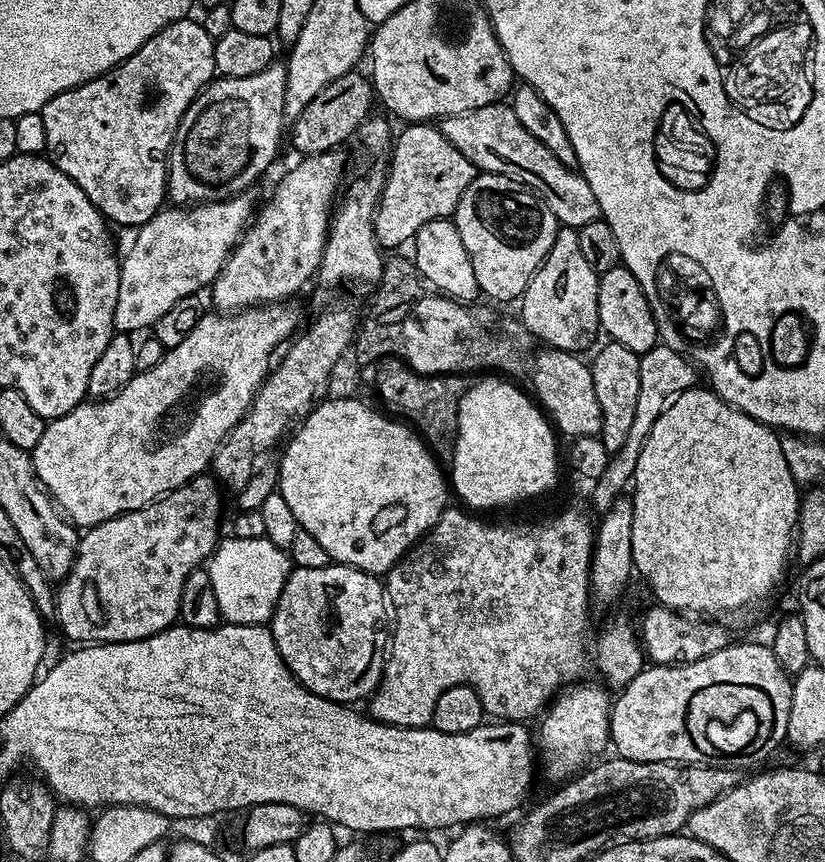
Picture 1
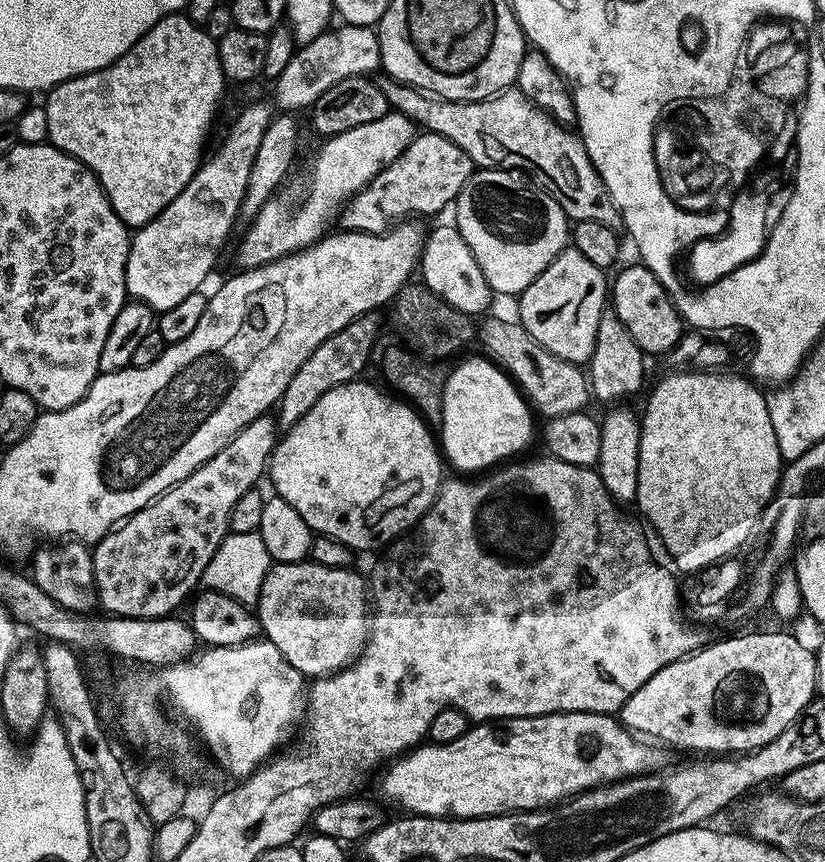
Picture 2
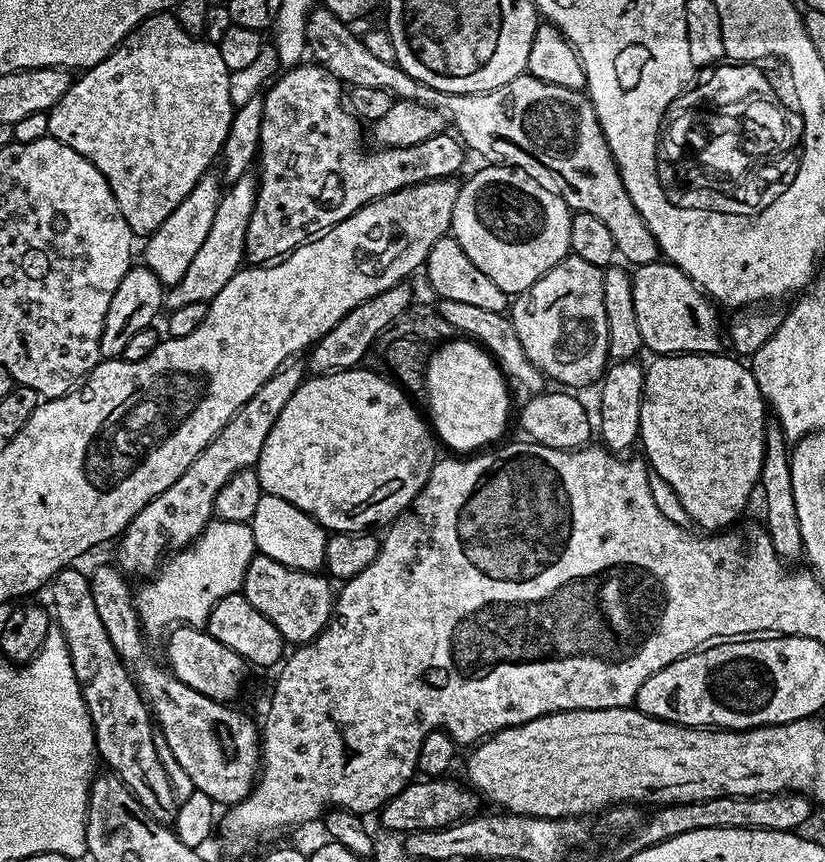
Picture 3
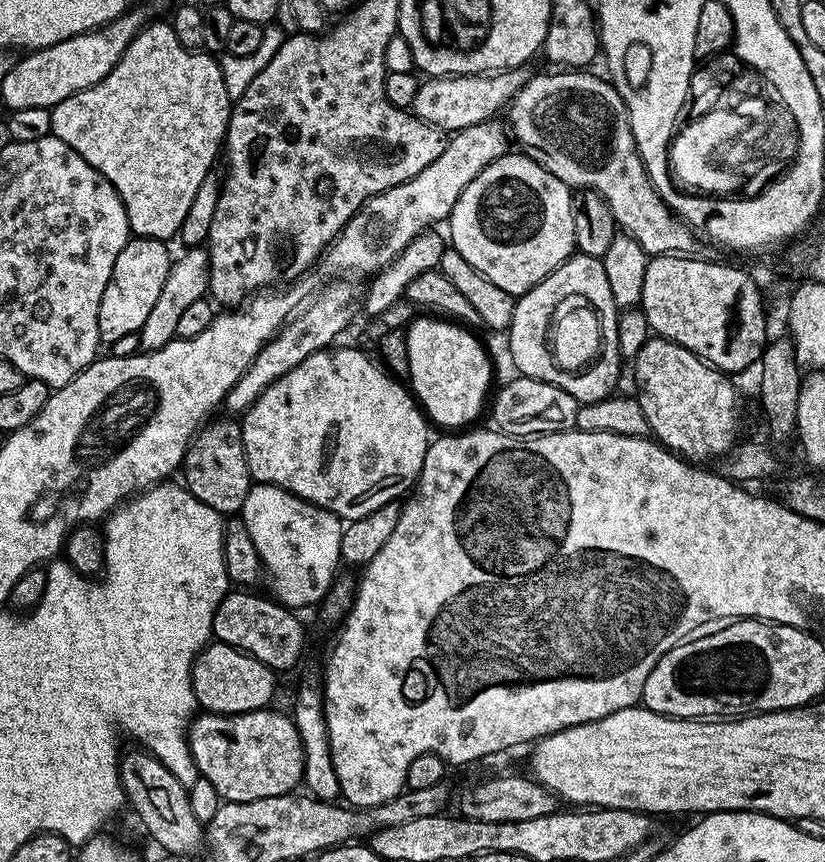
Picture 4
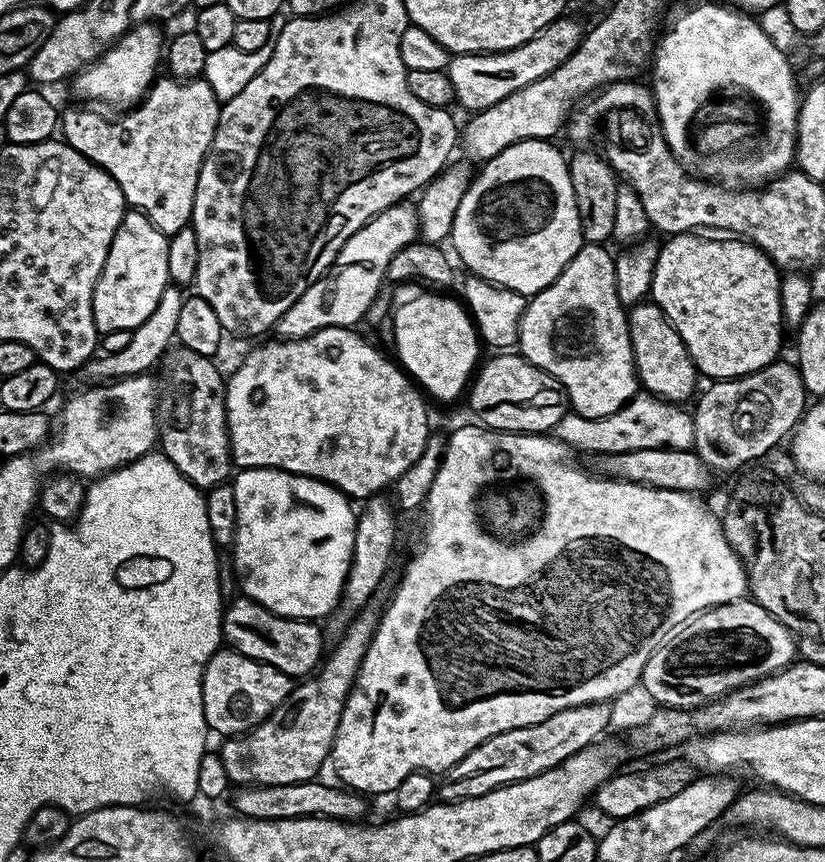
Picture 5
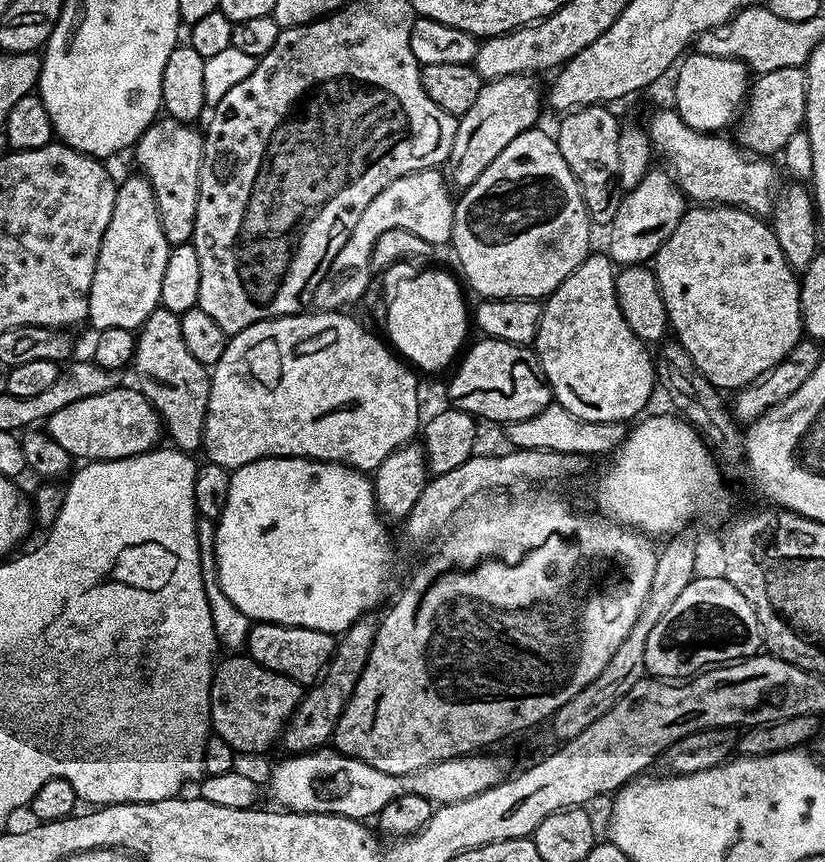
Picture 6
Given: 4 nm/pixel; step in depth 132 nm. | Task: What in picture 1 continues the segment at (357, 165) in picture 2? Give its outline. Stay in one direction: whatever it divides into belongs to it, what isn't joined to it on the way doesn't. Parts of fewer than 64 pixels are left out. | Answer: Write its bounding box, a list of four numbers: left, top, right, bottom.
[210,150,345,314]

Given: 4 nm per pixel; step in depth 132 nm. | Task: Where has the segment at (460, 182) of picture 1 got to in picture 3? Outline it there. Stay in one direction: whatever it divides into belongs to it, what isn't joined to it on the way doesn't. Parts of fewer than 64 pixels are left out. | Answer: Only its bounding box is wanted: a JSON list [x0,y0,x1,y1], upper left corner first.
[244,62,466,262]

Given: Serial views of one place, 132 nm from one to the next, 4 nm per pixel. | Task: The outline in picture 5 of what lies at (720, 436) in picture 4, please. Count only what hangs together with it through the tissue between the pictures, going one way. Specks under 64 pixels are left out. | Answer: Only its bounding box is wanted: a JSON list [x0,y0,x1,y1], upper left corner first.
[626,302,698,402]

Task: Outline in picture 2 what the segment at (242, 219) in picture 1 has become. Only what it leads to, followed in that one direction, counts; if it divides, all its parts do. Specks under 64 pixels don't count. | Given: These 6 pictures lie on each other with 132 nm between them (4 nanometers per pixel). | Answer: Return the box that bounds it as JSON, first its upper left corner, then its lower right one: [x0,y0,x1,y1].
[124,23,381,314]

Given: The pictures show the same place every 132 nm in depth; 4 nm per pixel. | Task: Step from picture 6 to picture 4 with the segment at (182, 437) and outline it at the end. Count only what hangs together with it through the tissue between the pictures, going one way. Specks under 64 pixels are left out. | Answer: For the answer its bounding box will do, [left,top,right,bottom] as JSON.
[182,420,254,518]

